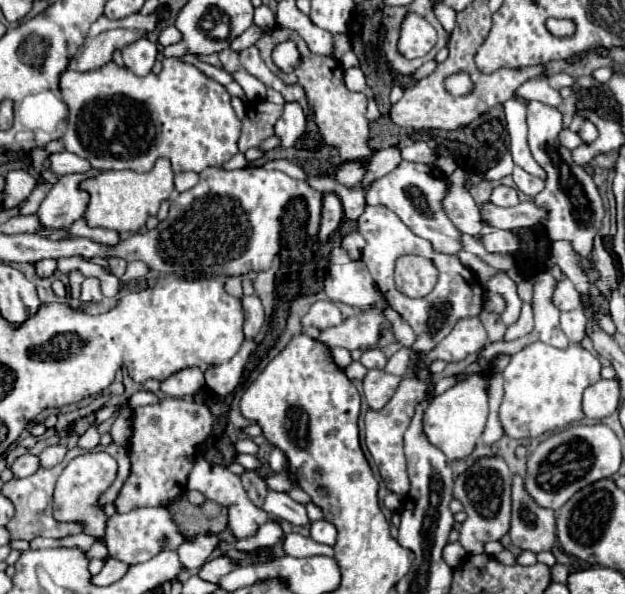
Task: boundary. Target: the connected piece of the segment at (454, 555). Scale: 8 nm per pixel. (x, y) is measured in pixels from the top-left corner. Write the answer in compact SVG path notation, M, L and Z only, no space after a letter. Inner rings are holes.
M448 543L446 549L442 551L442 557L444 557L444 561L446 561L450 567L454 567L454 565L458 565L462 559L466 559L466 551L462 549L460 543Z

